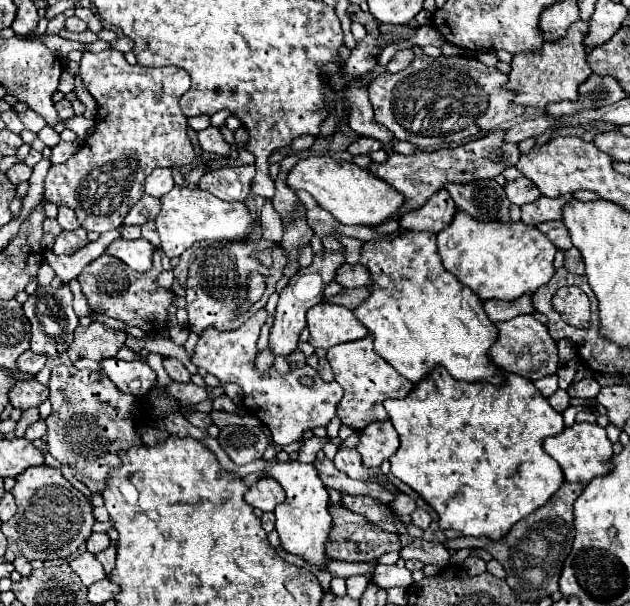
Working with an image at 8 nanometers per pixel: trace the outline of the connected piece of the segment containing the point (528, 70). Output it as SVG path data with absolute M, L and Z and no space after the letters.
M576 21L576 25L570 25L566 37L558 41L544 41L542 49L538 53L516 53L512 57L512 71L510 71L510 81L506 83L508 89L518 91L516 103L526 105L526 107L538 107L546 109L548 103L552 101L562 101L578 99L578 85L584 83L590 77L590 65L586 61L586 51L584 51L584 35L588 29L588 21Z

